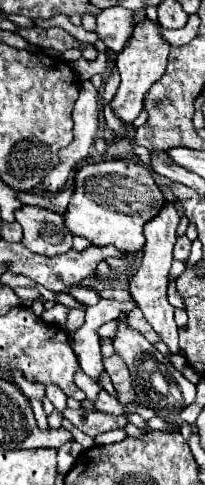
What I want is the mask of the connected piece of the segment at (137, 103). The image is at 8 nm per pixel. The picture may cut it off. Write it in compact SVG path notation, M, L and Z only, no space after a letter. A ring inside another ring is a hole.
M148 16L134 26L134 34L128 38L124 48L118 52L116 66L120 70L122 80L120 80L118 92L116 92L114 100L112 100L112 108L126 124L132 124L132 120L140 114L142 100L144 100L144 94L150 88L150 84L154 84L154 80L162 78L162 74L166 70L168 52L170 52L170 42L164 40L162 26L158 22L154 22L154 20L150 20Z

